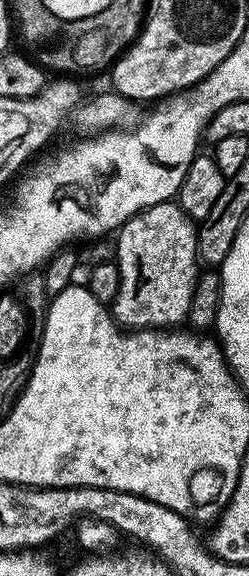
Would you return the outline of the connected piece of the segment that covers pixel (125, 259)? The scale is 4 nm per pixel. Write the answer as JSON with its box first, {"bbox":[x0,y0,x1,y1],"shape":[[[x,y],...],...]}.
{"bbox":[109,202,201,330],"shape":[[[168,202],[146,208],[118,229],[115,240],[115,260],[121,274],[121,290],[117,290],[117,298],[110,301],[109,311],[120,328],[171,330],[186,321],[189,306],[193,302],[195,281],[198,280],[201,271],[201,261],[197,250],[196,221],[190,220],[185,210],[179,208],[178,203]]]}

